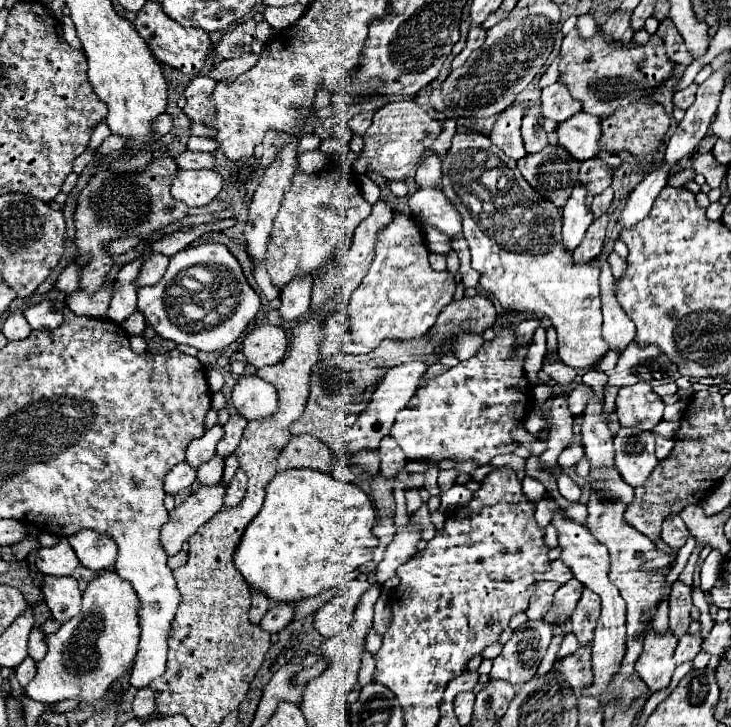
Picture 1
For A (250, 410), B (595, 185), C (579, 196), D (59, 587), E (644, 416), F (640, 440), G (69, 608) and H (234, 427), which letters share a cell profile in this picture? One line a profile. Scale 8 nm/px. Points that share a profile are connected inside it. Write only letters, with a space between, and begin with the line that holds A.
A
B
C
D G
E
F
H

